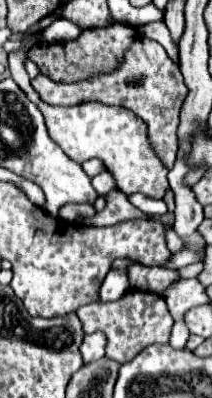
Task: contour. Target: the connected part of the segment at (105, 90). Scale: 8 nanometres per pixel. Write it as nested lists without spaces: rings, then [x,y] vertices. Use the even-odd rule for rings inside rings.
[[[137,37],[125,51],[119,67],[115,67],[111,73],[99,73],[75,83],[55,83],[49,81],[43,73],[39,73],[31,81],[31,85],[39,93],[39,97],[49,105],[77,105],[85,101],[99,101],[105,105],[119,105],[133,111],[147,123],[149,139],[157,155],[163,159],[163,163],[167,163],[167,167],[173,165],[173,159],[177,155],[179,111],[189,89],[181,79],[179,67],[167,57],[165,49],[157,41]]]

